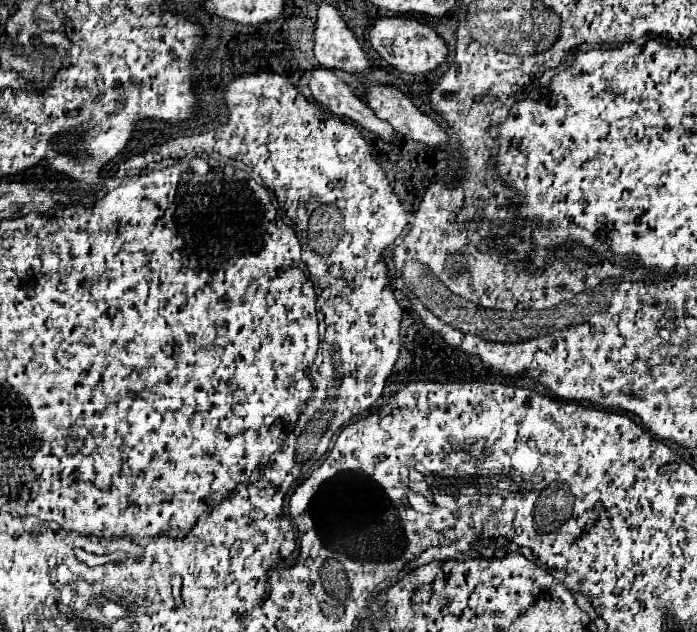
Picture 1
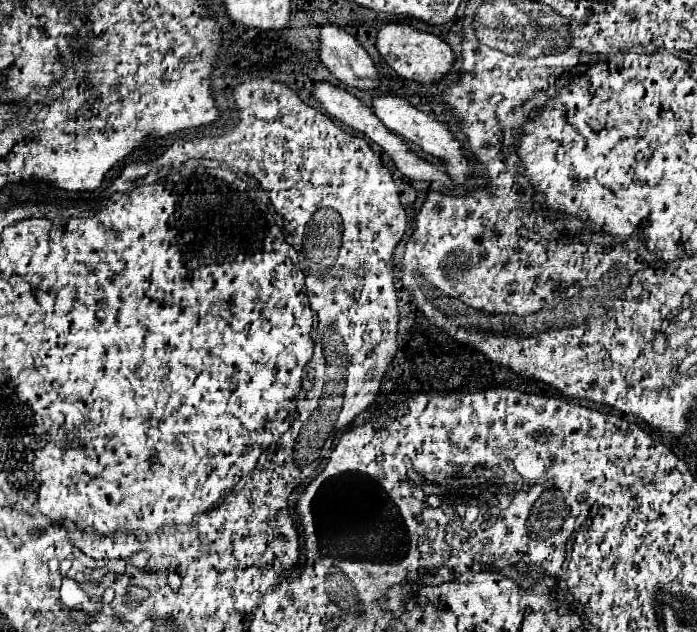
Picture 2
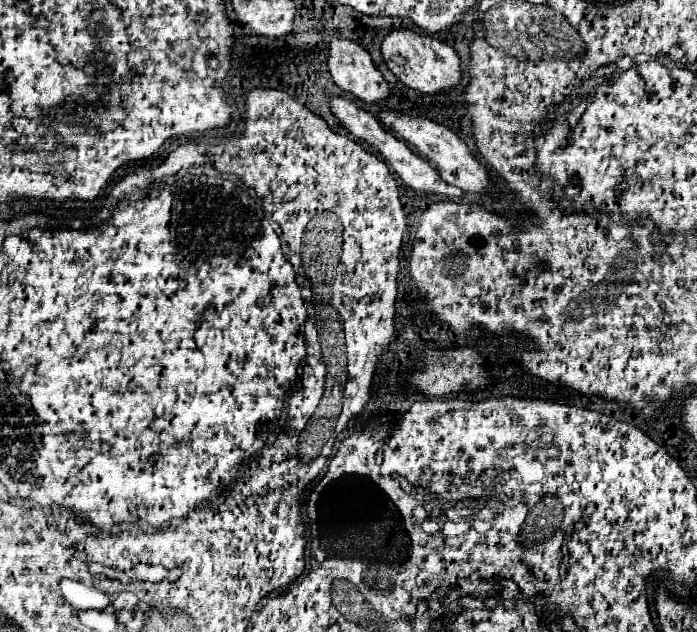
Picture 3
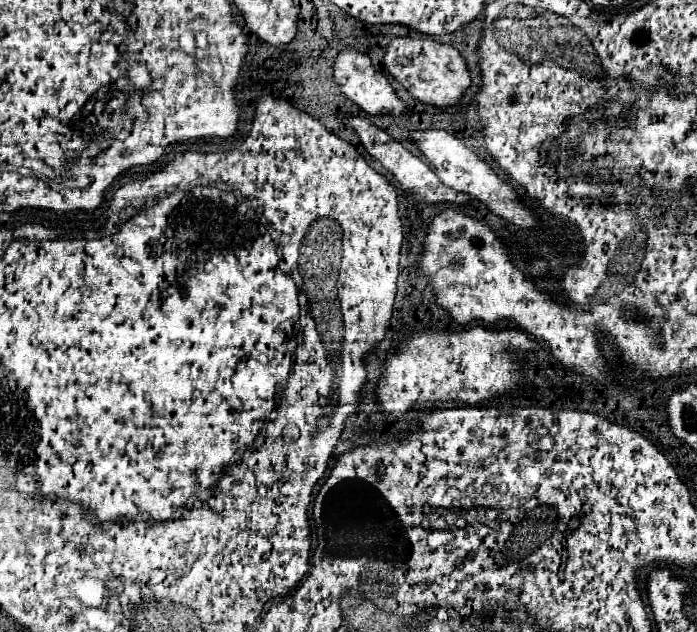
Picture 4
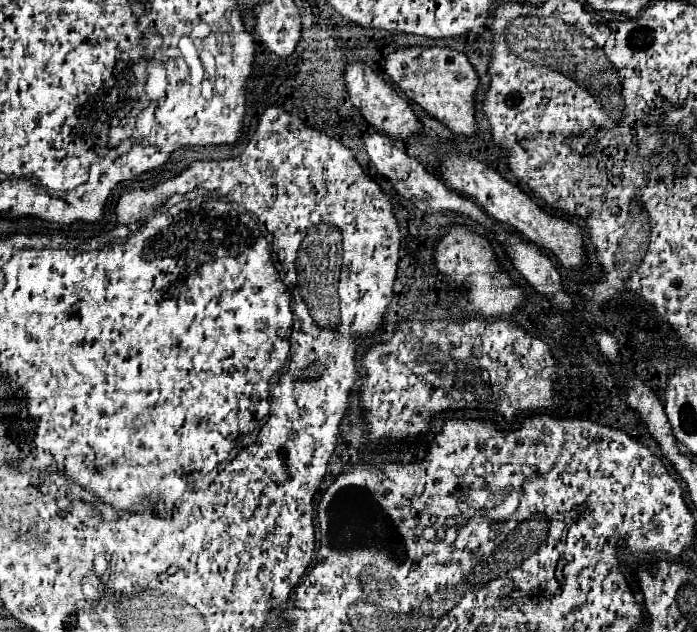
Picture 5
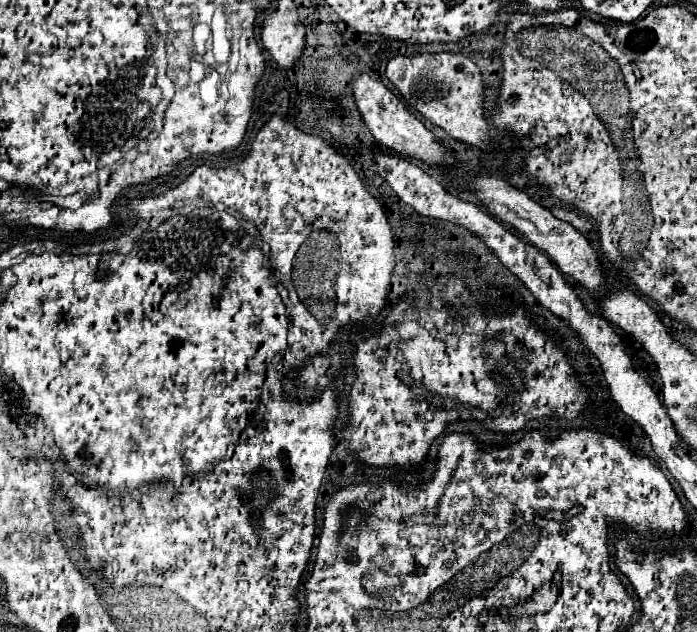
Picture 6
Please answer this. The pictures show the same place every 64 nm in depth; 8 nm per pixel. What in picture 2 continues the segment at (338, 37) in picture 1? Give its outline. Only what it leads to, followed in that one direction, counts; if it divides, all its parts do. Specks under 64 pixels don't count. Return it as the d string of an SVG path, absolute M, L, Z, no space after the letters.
M326 24L320 34L320 60L332 76L348 88L376 90L380 74L368 52L344 28Z

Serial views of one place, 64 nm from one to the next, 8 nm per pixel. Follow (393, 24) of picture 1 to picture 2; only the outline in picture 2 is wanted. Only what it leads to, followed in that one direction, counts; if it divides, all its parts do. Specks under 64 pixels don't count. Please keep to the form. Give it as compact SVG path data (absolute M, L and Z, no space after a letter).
M386 24L382 26L378 40L376 40L376 48L382 54L382 58L386 60L386 64L402 78L406 80L414 80L418 84L436 84L440 82L454 64L454 52L452 48L440 40L438 36L430 34L430 32L420 32L414 26L408 24Z

